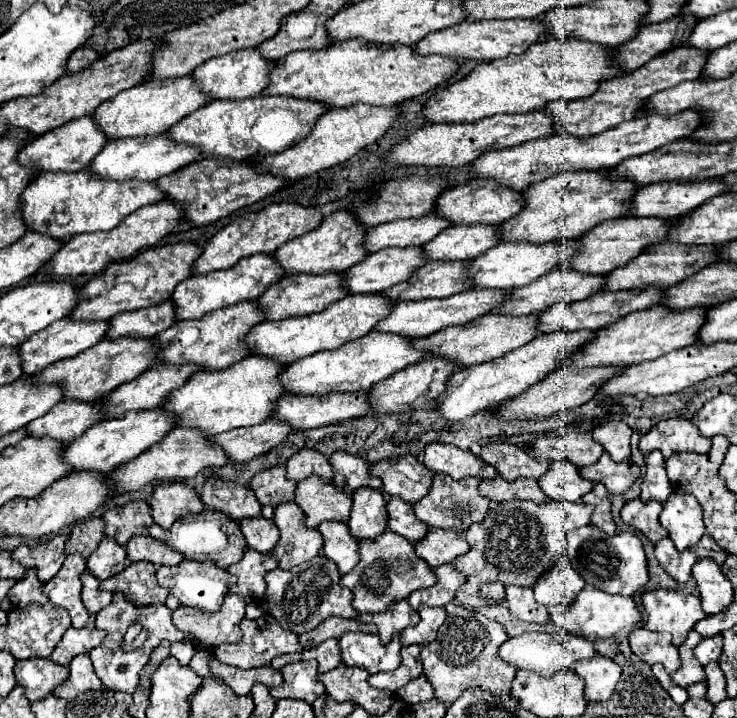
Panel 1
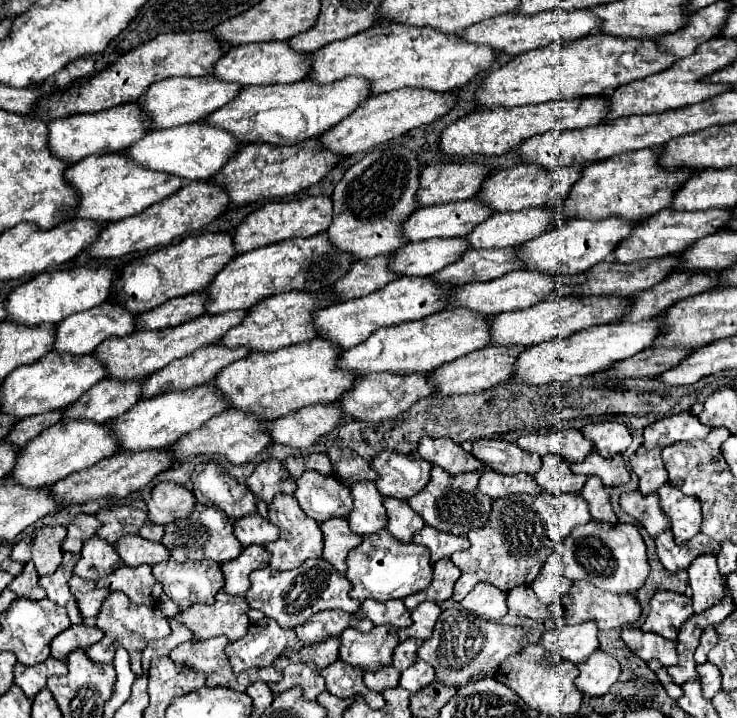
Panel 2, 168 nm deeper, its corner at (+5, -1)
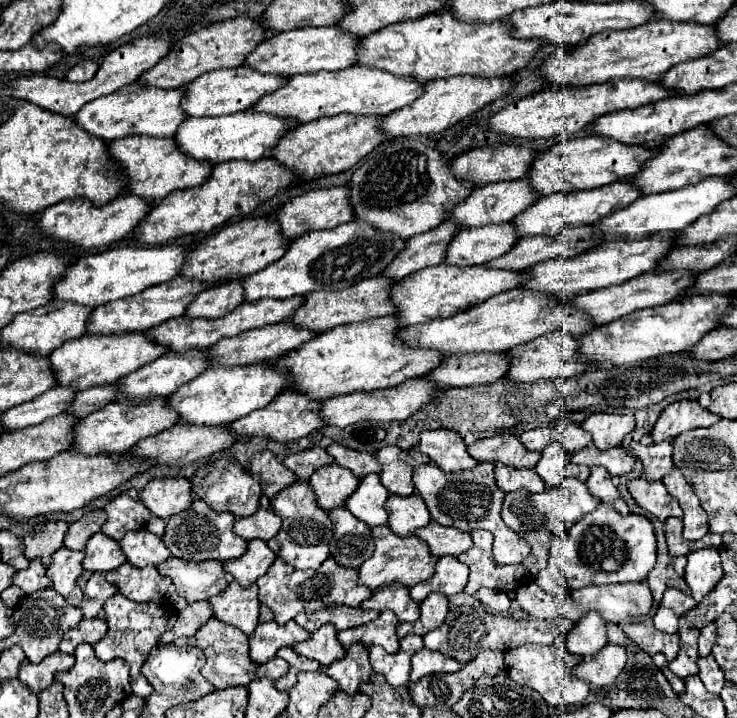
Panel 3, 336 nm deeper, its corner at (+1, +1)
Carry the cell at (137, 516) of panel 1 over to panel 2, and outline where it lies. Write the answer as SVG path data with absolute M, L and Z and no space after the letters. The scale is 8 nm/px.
M139 498L125 506L99 508L97 518L103 524L97 530L97 536L107 540L109 544L115 544L125 534L139 534L139 528L147 522L147 510L145 502Z

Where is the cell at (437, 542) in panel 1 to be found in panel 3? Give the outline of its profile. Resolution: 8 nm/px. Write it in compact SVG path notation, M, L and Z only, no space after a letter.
M431 520L427 526L419 528L419 538L427 542L433 556L459 556L461 552L467 552L473 546L473 540L467 532L461 532L457 528L445 528Z

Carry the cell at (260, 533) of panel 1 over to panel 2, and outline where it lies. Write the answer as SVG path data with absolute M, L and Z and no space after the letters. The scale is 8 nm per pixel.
M259 514L243 516L235 520L235 536L243 546L251 544L267 544L279 538L279 528L271 524L267 518L261 518Z

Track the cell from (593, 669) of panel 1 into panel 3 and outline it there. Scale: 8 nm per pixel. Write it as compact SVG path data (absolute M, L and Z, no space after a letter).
M607 644L605 648L601 648L601 652L585 656L579 668L575 668L575 676L589 682L593 688L603 688L615 682L625 662L627 662L625 648Z

